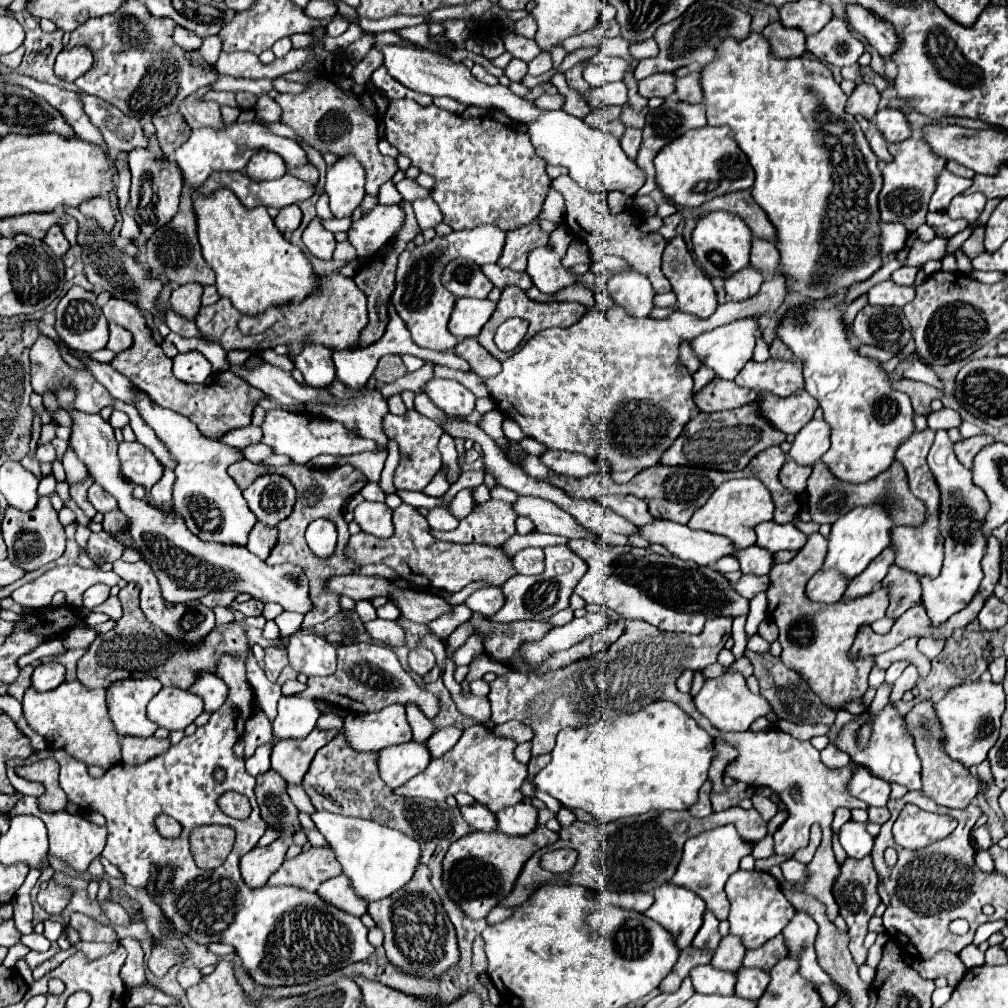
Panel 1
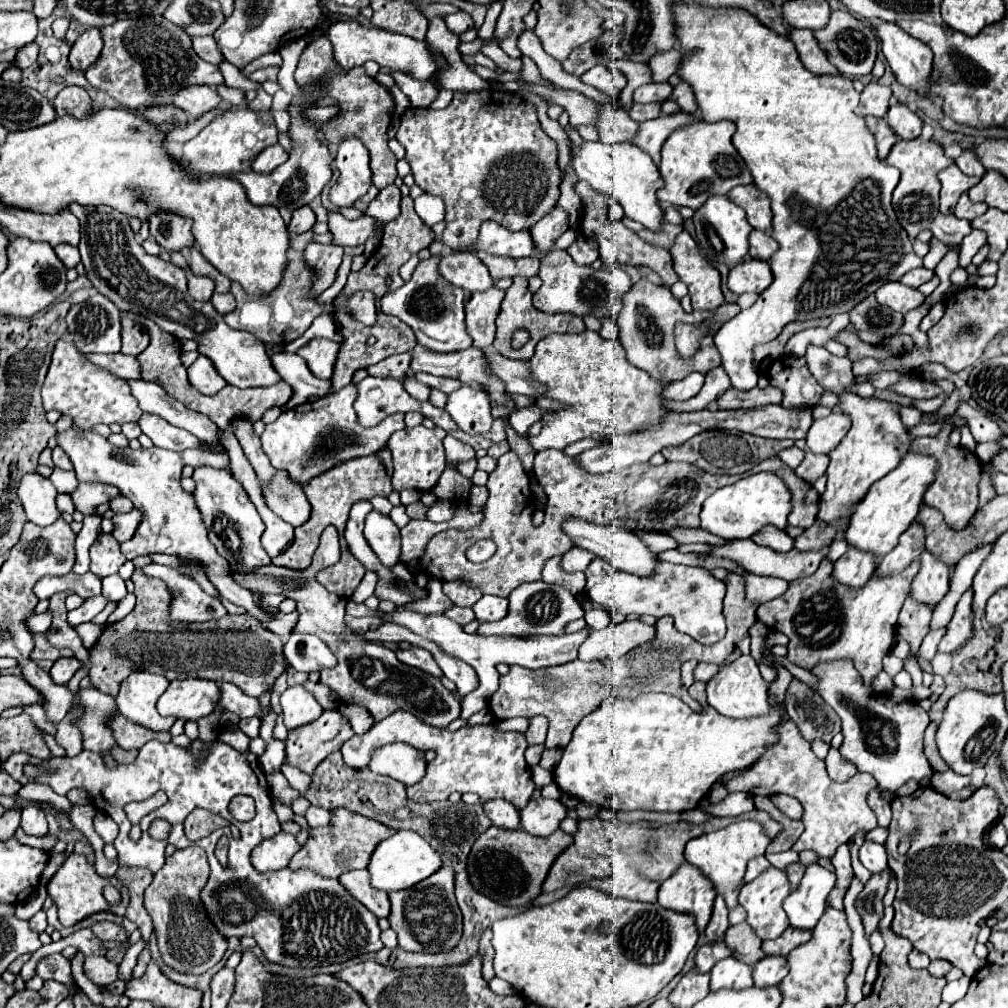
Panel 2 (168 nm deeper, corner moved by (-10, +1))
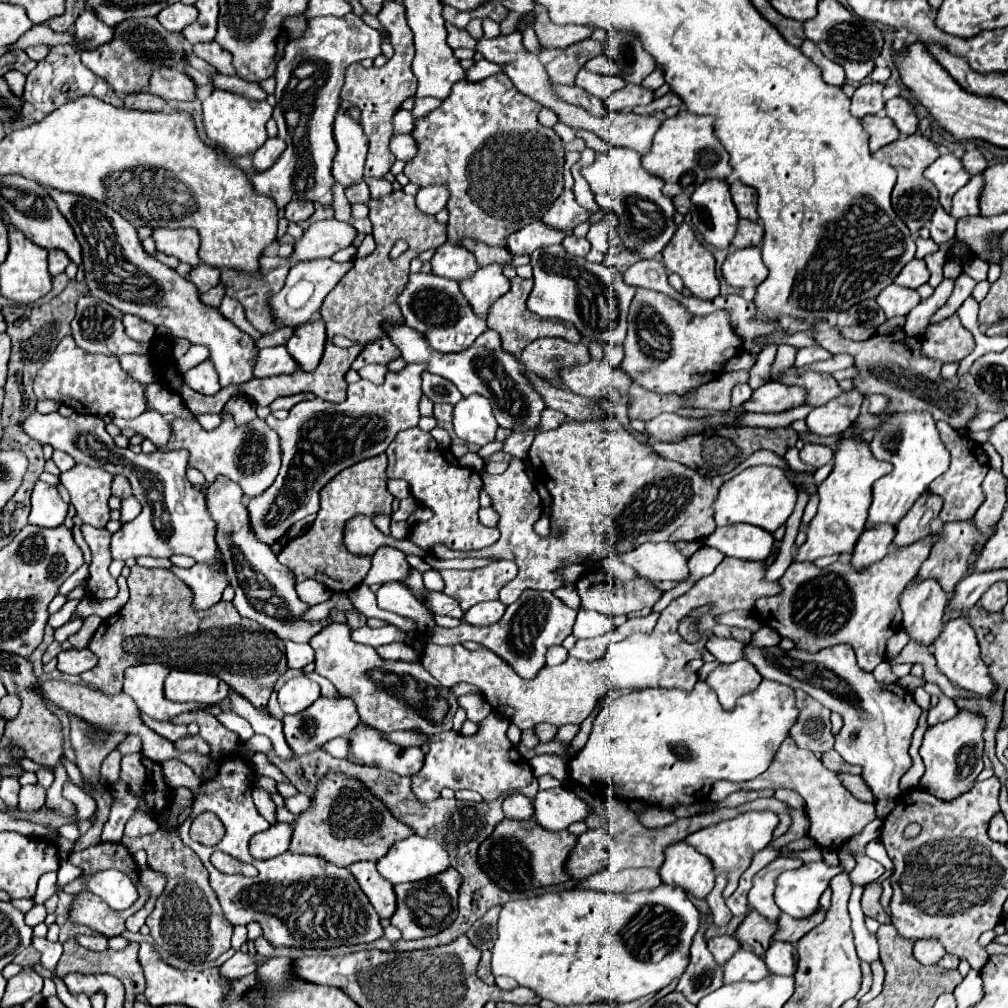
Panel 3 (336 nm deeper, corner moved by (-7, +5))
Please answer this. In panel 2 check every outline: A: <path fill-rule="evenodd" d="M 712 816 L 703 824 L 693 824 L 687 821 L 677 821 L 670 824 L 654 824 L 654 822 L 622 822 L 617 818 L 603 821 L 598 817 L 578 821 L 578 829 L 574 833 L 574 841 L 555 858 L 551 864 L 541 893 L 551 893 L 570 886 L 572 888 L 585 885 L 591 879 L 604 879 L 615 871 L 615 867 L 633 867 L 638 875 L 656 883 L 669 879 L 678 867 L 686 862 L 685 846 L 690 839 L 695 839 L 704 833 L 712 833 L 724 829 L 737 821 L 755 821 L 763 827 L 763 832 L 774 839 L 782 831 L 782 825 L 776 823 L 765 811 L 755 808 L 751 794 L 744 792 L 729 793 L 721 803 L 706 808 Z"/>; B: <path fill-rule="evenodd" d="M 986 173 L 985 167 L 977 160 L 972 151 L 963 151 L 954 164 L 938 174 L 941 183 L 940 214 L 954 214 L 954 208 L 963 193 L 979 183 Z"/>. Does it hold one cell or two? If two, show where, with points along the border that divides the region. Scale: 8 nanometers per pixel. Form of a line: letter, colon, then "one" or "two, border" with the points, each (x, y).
A: two, border (756, 808), (735, 816), (712, 816)
B: two, border (954, 164), (966, 174), (979, 178)

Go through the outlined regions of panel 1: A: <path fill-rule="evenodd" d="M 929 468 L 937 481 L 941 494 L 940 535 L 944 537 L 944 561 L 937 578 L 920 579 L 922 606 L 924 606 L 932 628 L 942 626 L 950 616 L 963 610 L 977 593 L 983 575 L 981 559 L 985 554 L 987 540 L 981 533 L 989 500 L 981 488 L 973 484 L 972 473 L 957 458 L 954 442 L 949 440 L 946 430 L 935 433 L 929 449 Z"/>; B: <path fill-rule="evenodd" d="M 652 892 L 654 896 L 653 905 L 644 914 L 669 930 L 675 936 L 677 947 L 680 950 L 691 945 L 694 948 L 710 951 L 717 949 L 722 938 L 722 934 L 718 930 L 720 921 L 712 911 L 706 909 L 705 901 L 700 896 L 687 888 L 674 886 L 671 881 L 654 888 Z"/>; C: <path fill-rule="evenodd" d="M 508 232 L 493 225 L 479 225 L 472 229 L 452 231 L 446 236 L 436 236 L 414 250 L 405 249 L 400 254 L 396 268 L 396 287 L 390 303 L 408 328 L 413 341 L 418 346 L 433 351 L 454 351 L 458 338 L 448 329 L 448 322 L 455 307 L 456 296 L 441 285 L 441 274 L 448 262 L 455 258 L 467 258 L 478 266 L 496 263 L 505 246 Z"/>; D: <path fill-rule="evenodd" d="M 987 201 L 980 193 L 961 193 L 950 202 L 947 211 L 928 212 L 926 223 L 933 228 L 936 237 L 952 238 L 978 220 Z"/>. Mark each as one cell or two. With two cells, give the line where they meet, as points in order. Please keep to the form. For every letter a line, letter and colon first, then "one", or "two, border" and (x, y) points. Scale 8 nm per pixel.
A: one
B: two, border (706, 909), (703, 912), (702, 923), (694, 935), (692, 944)
C: one
D: two, border (946, 211), (950, 217), (963, 218), (970, 225)

